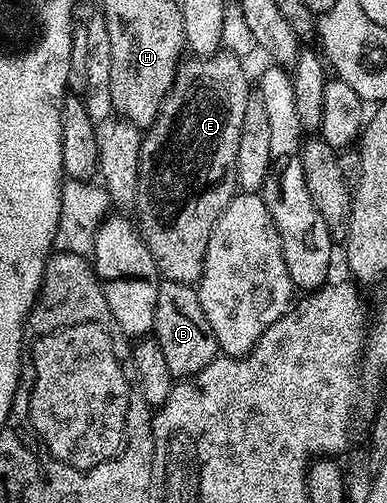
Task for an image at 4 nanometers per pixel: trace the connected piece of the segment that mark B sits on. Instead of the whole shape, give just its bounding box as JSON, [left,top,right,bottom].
[152,279,219,380]

